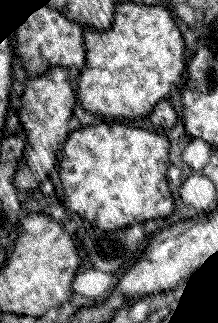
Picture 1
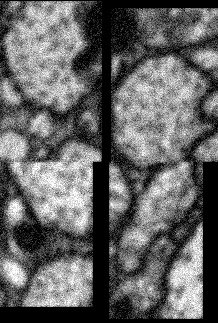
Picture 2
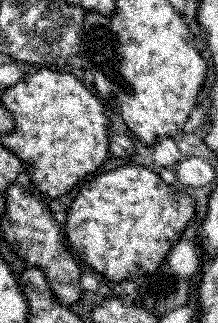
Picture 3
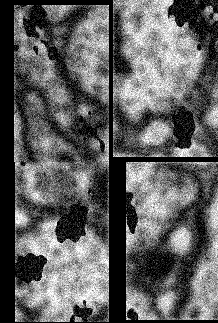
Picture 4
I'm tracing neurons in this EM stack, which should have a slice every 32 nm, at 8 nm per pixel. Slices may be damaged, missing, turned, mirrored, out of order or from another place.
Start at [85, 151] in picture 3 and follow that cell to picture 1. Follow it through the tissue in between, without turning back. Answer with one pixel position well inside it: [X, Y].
[131, 68]

